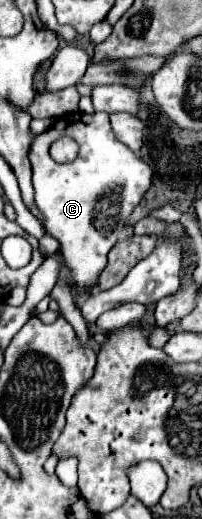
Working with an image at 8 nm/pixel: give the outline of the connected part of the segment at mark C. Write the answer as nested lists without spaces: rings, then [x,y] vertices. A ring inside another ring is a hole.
[[[73,112],[57,118],[47,132],[35,138],[29,156],[33,164],[35,204],[45,218],[47,232],[61,242],[77,294],[87,296],[97,286],[99,274],[107,266],[107,254],[121,238],[133,208],[147,192],[151,168],[115,138],[109,114],[105,112]],[[61,136],[71,136],[79,144],[79,156],[73,162],[57,164],[49,156],[49,146]]]

